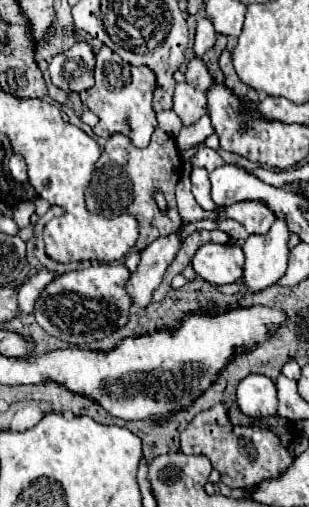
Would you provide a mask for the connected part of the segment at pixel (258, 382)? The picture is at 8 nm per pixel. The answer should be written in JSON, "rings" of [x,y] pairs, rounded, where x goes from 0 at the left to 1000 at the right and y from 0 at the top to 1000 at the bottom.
{"rings":[[[803,740],[770,759],[770,803],[790,819],[854,822],[893,819],[893,759],[861,740]]]}

